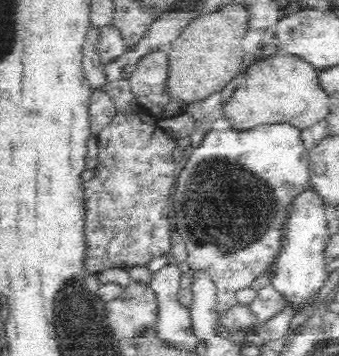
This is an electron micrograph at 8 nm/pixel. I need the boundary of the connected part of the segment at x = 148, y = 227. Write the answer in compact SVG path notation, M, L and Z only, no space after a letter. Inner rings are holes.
M128 82L107 83L105 92L115 104L116 115L100 132L96 174L85 184L87 254L85 266L97 274L108 266L127 269L128 266L145 266L153 258L170 255L174 248L176 228L170 218L173 207L175 163L172 152L175 138L168 138L163 129L158 134L150 130L138 115L126 120L122 114L130 114L136 106ZM130 126L140 126L148 132L124 132Z

